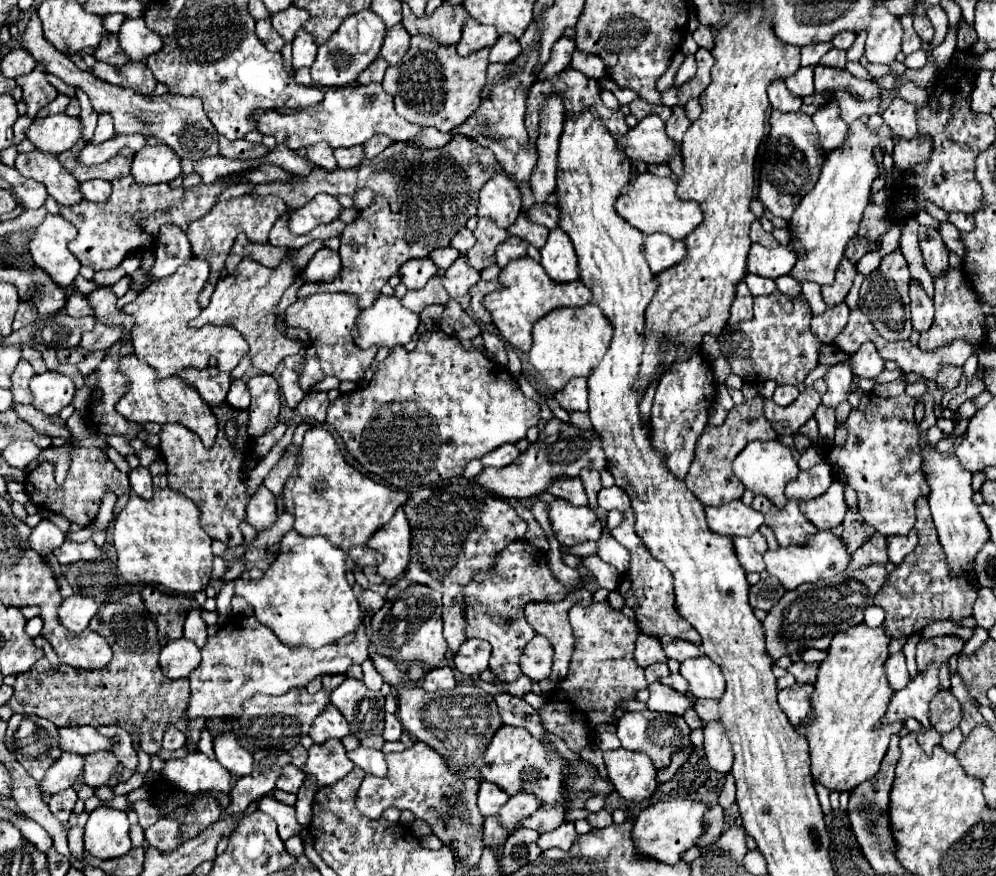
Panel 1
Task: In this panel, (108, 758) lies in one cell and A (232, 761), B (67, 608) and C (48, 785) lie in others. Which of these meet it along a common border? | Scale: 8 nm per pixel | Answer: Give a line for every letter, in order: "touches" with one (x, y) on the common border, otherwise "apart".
A: apart
B: apart
C: touches (83, 765)

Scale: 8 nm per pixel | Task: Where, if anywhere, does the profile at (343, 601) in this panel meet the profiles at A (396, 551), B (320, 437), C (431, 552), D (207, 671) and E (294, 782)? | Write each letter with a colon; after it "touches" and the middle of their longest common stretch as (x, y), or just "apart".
A: apart
B: touches (327, 537)
C: apart
D: touches (287, 643)
E: apart

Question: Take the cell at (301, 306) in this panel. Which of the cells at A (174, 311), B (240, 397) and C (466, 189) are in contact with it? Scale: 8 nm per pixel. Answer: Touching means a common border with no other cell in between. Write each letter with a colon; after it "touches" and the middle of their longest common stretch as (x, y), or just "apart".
A: apart
B: apart
C: touches (343, 292)

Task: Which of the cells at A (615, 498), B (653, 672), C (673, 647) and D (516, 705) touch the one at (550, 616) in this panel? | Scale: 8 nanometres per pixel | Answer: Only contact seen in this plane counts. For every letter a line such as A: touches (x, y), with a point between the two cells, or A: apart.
A: apart
B: apart
C: apart
D: apart

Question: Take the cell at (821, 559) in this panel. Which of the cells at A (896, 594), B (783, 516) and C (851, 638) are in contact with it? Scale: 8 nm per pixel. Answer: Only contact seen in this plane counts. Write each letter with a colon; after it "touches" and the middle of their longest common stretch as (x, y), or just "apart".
A: apart
B: touches (800, 543)
C: apart

